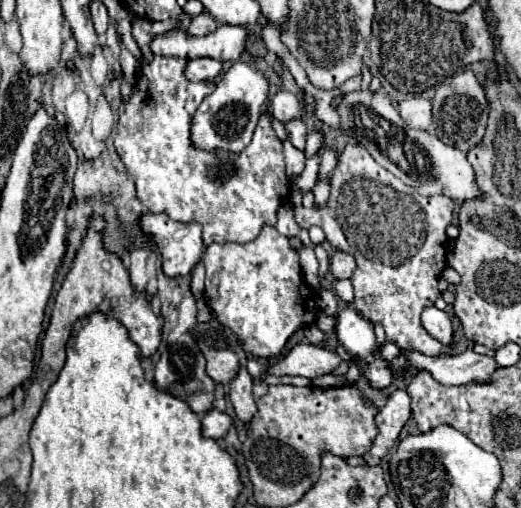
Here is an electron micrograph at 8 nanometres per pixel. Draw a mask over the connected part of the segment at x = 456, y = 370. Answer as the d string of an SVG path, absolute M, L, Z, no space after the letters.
M400 349L400 353L408 359L410 367L420 371L428 371L436 381L444 385L464 385L466 381L486 381L498 363L488 355L478 355L472 349L460 355L438 355L428 357L420 351Z

